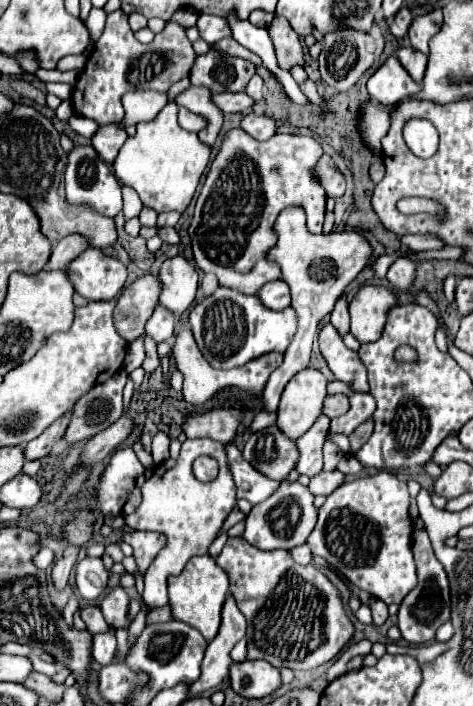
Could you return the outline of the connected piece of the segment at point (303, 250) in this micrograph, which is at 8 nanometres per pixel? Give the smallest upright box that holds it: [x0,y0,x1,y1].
[263,208,371,412]

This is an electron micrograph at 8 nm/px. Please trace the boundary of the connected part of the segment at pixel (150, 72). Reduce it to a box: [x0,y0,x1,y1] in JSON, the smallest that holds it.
[73,10,195,126]

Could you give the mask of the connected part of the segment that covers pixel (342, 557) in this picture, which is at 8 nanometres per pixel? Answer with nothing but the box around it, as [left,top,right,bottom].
[307,470,417,606]

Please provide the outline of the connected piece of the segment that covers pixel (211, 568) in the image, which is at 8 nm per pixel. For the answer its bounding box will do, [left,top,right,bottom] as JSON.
[167,554,229,642]

